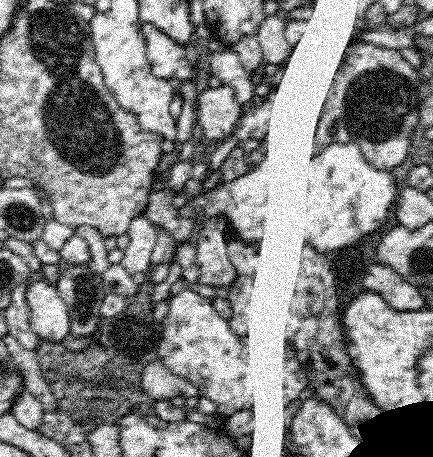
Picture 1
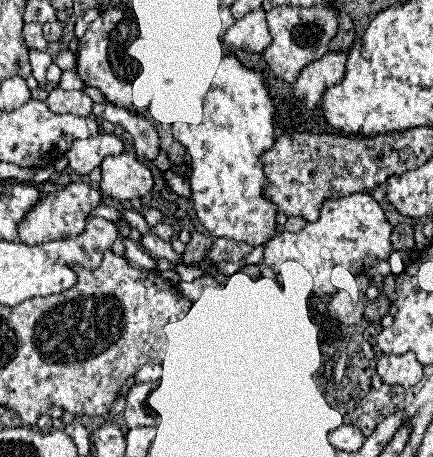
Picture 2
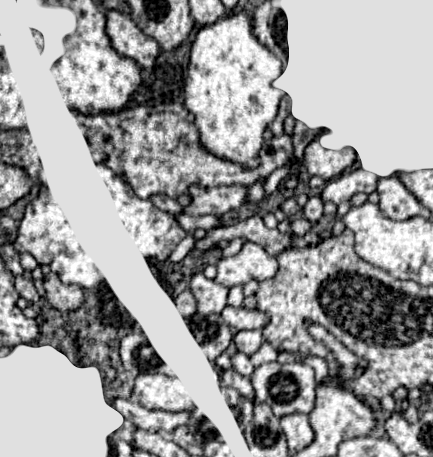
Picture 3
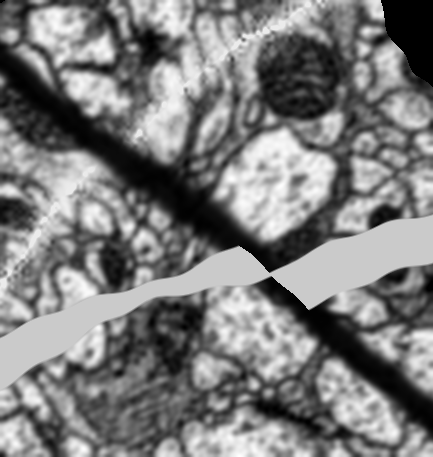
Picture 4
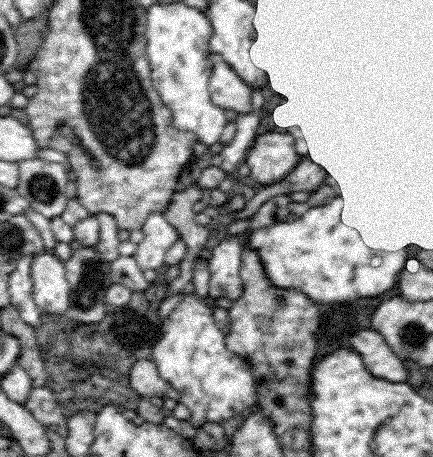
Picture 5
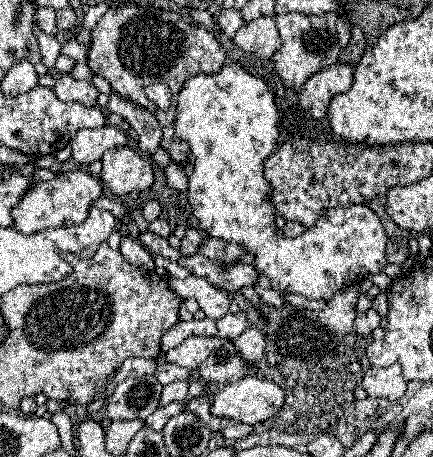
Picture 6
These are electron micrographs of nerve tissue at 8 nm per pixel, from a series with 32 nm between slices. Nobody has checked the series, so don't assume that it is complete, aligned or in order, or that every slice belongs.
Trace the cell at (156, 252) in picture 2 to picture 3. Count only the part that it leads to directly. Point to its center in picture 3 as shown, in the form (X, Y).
(313, 209)

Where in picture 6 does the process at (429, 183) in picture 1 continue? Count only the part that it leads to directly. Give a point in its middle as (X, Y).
(230, 21)

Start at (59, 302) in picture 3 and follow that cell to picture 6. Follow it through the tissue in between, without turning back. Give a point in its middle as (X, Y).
(339, 316)

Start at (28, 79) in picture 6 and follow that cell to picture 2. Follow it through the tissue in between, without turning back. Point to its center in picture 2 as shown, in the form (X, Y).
(13, 93)

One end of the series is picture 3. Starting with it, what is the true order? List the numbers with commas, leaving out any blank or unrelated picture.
3, 5, 1, 4, 2, 6

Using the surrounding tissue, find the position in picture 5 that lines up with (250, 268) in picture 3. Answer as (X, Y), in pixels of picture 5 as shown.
(153, 239)

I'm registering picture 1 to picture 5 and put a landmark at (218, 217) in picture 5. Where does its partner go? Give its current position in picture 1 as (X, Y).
(197, 207)

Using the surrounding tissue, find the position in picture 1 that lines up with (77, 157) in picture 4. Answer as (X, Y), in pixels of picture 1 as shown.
(95, 181)

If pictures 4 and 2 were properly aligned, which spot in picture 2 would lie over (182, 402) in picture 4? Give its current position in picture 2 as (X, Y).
(358, 338)

